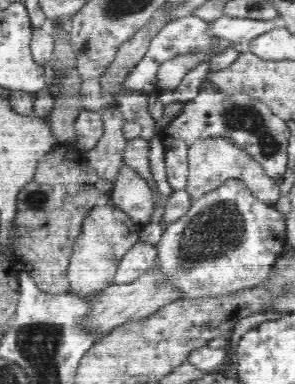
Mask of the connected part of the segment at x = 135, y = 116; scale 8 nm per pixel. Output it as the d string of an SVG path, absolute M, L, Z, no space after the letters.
M125 91L117 98L120 112L126 121L135 121L141 125L141 135L150 140L154 135L156 120L147 111L149 95L139 91Z

